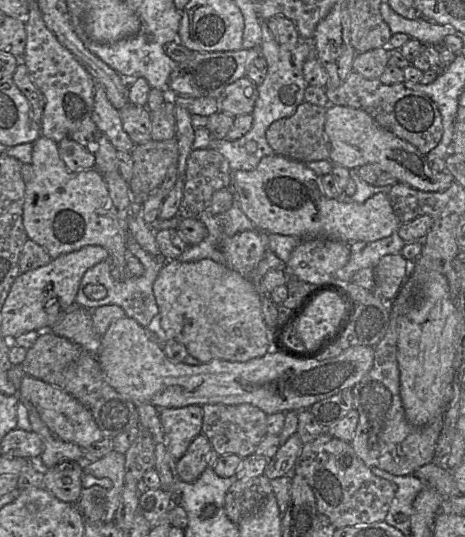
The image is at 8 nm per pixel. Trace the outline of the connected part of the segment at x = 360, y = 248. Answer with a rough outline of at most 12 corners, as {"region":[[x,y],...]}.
{"region":[[397,231],[372,241],[350,243],[348,263],[336,280],[350,282],[363,268],[374,268],[406,242]]}

